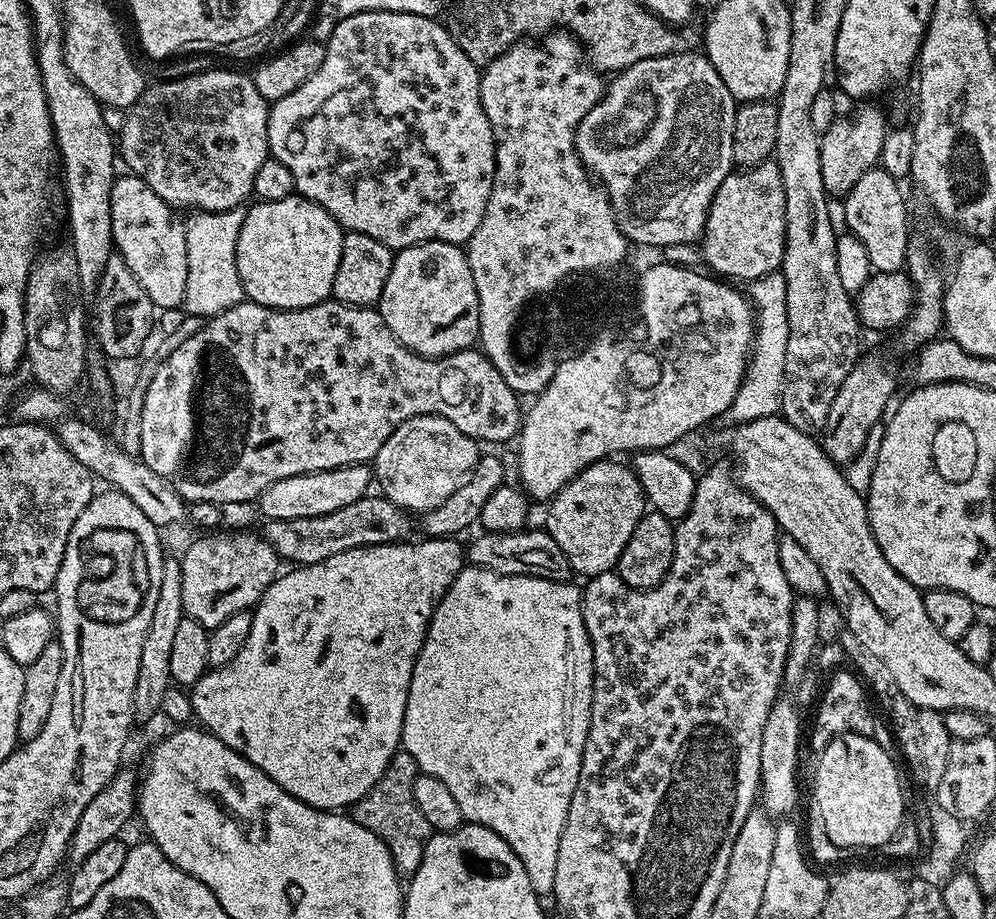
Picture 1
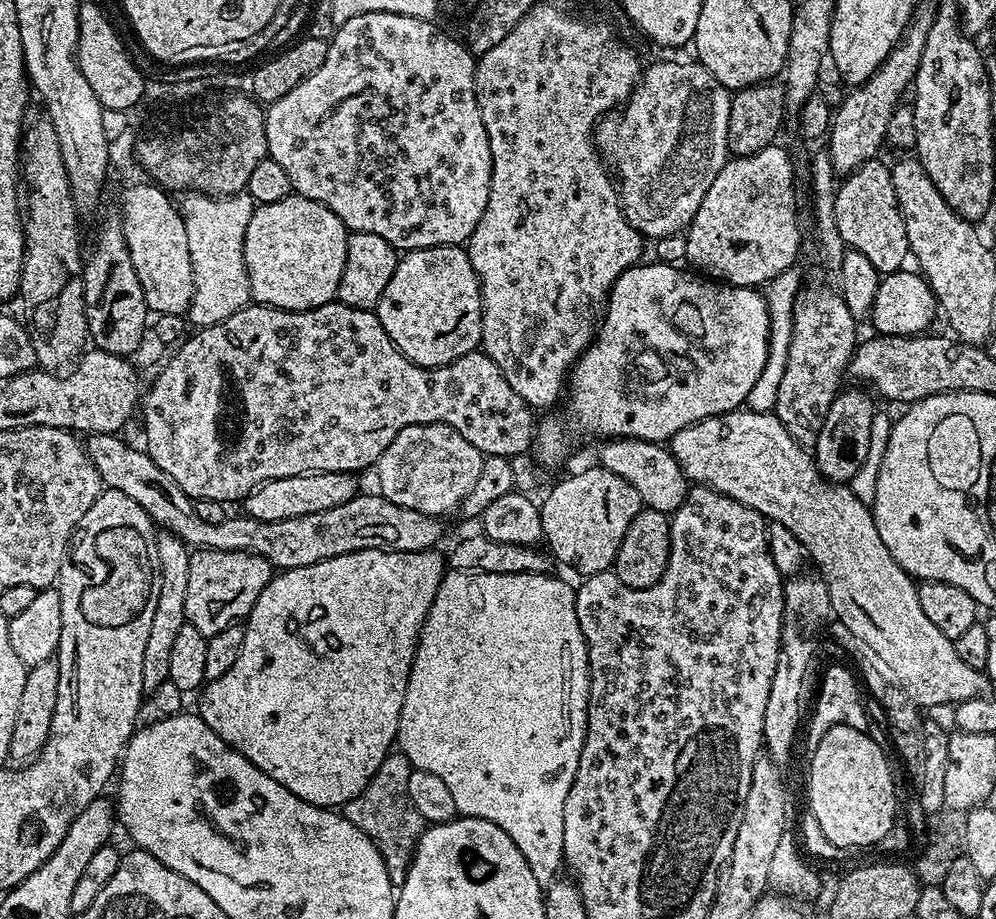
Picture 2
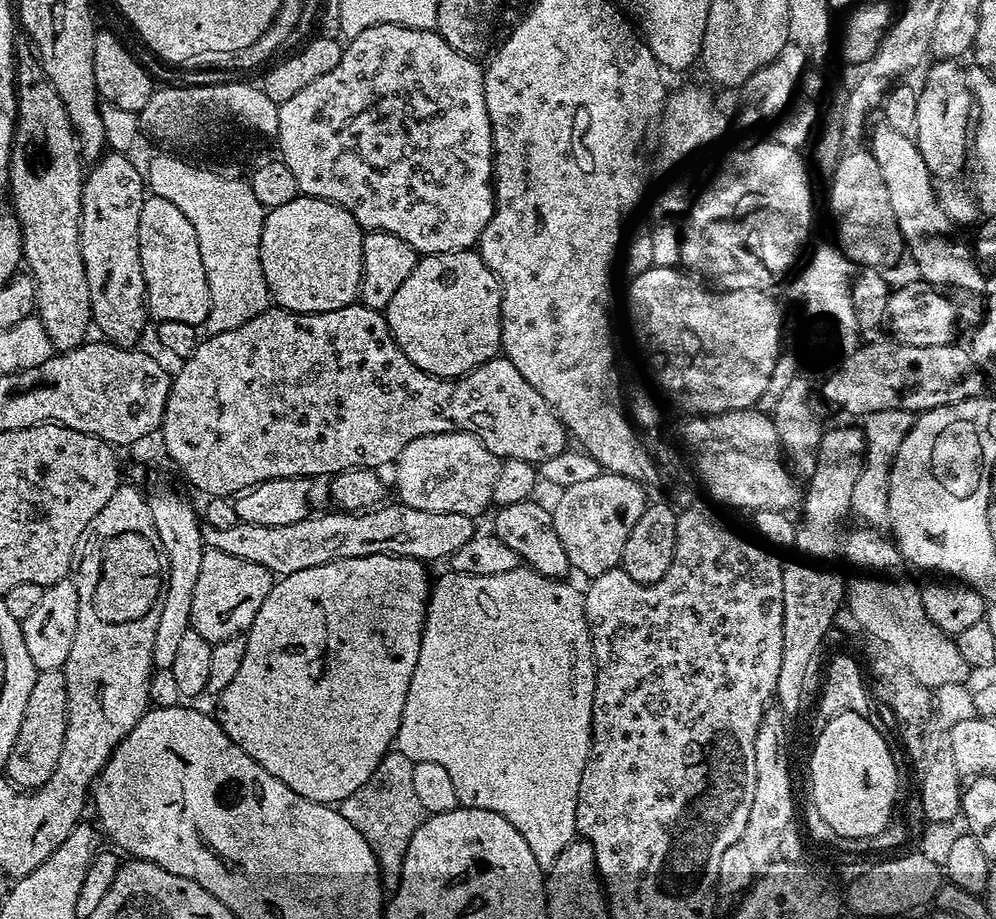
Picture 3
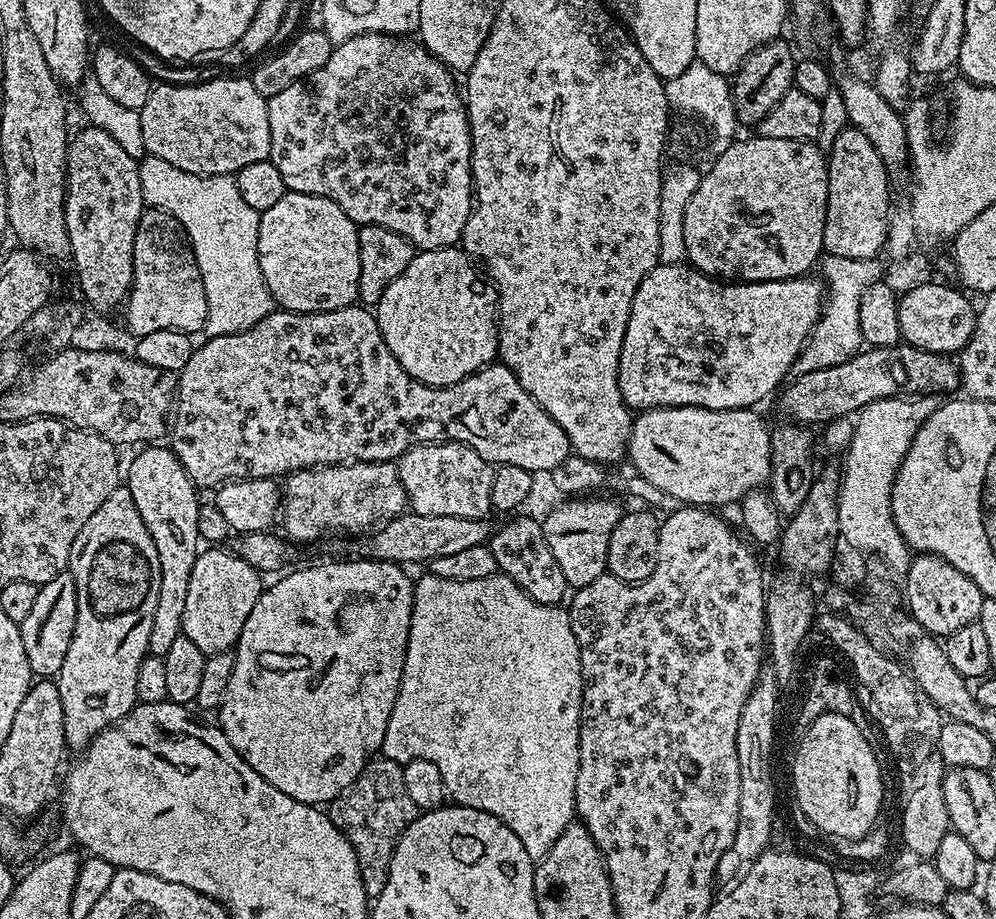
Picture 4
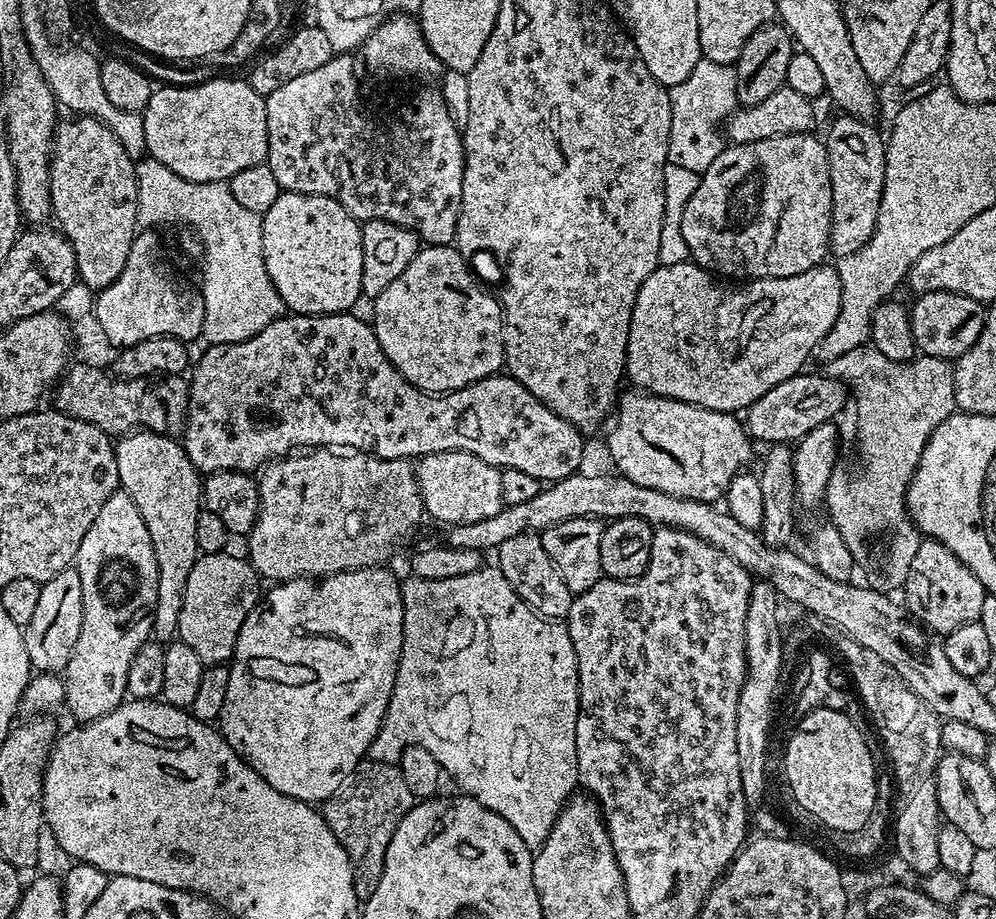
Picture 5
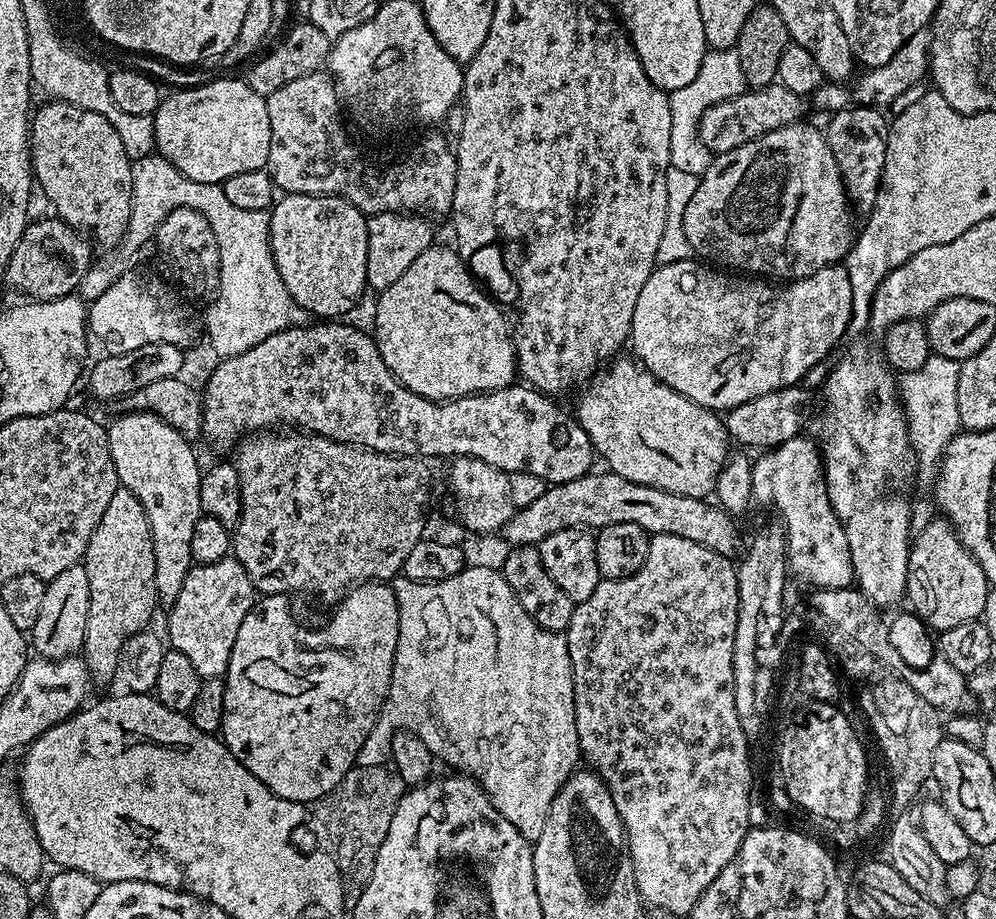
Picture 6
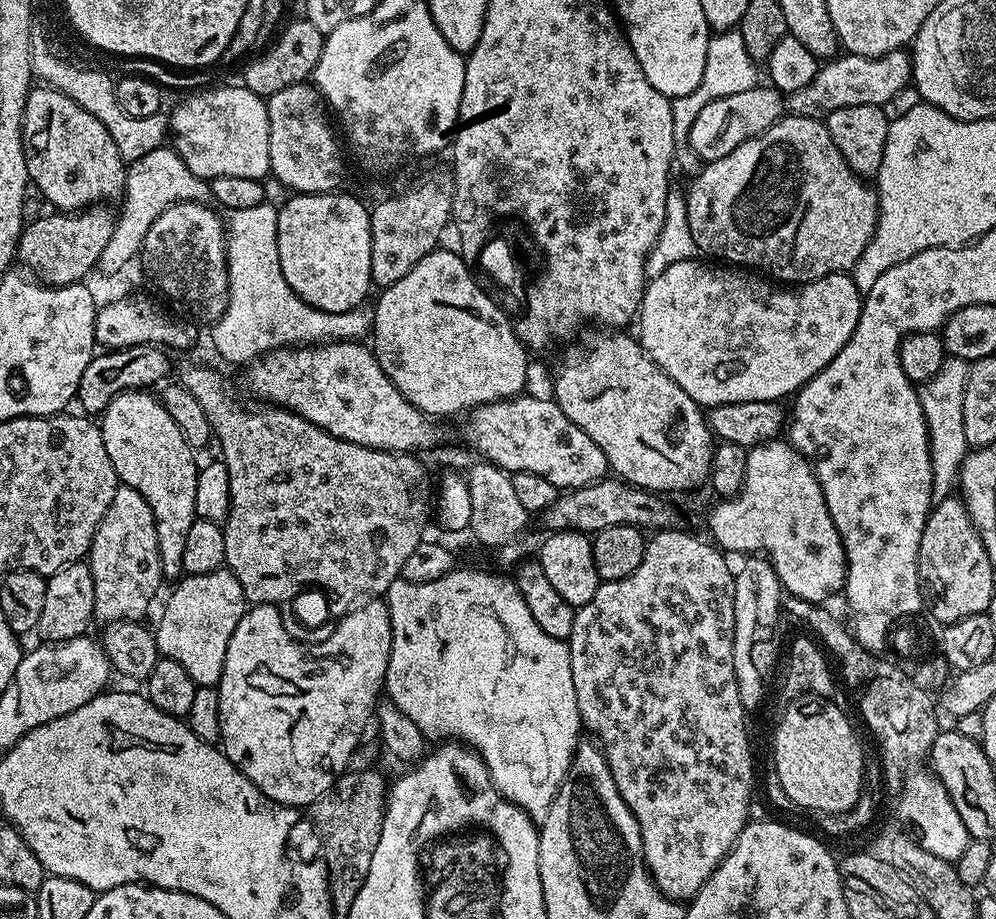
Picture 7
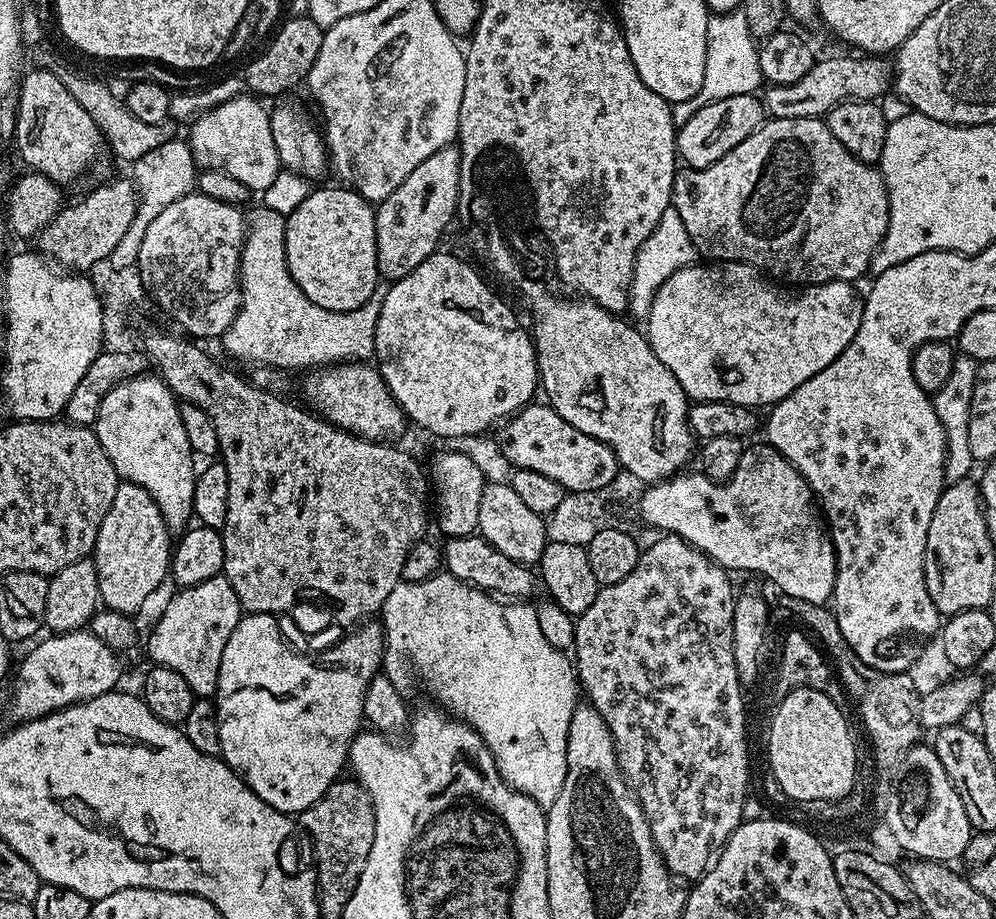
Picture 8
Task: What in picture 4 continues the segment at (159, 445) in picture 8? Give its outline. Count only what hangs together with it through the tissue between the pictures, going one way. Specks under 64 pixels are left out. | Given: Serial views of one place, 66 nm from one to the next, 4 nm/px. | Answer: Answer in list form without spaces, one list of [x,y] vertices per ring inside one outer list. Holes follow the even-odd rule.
[[[144,446],[137,452],[140,453],[133,458],[132,465],[126,468],[126,487],[134,498],[134,506],[138,506],[138,514],[142,514],[146,530],[150,530],[150,538],[154,538],[154,550],[158,550],[158,607],[154,610],[154,626],[150,626],[148,650],[153,656],[164,657],[174,638],[182,634],[186,590],[190,590],[190,570],[194,570],[194,562],[202,548],[198,534],[198,510],[202,500],[196,497],[198,489],[171,447]]]

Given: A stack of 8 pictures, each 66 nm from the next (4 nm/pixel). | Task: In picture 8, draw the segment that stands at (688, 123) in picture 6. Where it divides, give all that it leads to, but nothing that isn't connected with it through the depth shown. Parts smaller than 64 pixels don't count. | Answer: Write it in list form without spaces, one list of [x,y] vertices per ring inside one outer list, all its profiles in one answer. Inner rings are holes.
[[[742,10],[735,12],[718,12],[709,15],[706,26],[706,74],[702,74],[702,86],[698,94],[686,102],[672,105],[672,121],[677,126],[690,122],[702,106],[710,106],[710,102],[718,102],[722,98],[734,98],[738,94],[753,95],[761,87],[764,75],[758,66],[760,50],[757,41],[750,34],[750,26],[746,26],[746,14]]]

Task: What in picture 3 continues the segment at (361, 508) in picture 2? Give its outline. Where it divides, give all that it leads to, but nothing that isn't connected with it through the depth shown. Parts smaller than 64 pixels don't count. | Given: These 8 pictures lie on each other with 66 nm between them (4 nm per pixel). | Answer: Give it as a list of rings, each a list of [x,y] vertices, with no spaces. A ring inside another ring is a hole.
[[[384,502],[367,510],[331,510],[321,516],[309,514],[298,522],[290,522],[290,526],[254,526],[237,522],[226,530],[204,528],[202,540],[208,548],[222,550],[222,554],[266,566],[273,577],[279,578],[298,574],[298,570],[310,570],[310,566],[374,554],[444,562],[458,546],[477,535],[478,528],[472,525],[473,517],[464,513],[435,513],[434,510],[414,509],[401,502],[393,503]]]

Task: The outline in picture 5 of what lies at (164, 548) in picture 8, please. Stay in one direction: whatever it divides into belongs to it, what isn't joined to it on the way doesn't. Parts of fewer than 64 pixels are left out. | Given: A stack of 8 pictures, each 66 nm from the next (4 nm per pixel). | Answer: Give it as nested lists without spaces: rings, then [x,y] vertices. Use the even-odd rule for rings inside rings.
[[[117,490],[110,498],[106,498],[106,506],[98,510],[98,518],[86,530],[86,538],[82,538],[82,546],[78,546],[78,554],[74,561],[74,567],[78,570],[78,578],[82,578],[82,630],[78,634],[78,642],[74,642],[74,654],[70,654],[70,662],[64,667],[62,679],[64,682],[64,704],[72,711],[73,721],[87,722],[97,720],[100,716],[110,714],[119,704],[124,703],[128,691],[128,675],[130,674],[130,662],[134,662],[134,654],[143,644],[149,643],[153,635],[152,615],[158,602],[158,558],[154,558],[154,546],[150,542],[150,530],[142,522],[142,514],[138,514],[138,506],[134,506],[134,498],[122,490]]]

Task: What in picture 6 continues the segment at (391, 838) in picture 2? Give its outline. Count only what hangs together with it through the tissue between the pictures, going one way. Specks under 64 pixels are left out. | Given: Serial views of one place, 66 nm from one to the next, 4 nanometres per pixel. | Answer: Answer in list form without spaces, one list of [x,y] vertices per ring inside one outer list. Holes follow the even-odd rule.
[[[353,766],[333,792],[315,805],[328,836],[332,839],[336,864],[344,880],[344,894],[355,902],[374,874],[374,862],[386,834],[390,818],[404,796],[406,786],[396,771],[388,766]],[[336,847],[336,848],[335,848]]]

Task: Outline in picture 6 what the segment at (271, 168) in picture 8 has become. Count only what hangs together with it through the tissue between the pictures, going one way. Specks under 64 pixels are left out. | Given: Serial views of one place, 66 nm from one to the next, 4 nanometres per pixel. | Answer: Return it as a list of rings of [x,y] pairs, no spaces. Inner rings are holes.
[[[216,78],[198,87],[177,89],[161,99],[153,112],[155,149],[161,156],[196,182],[222,184],[228,177],[247,170],[265,169],[270,152],[270,120],[267,99],[245,79]]]

